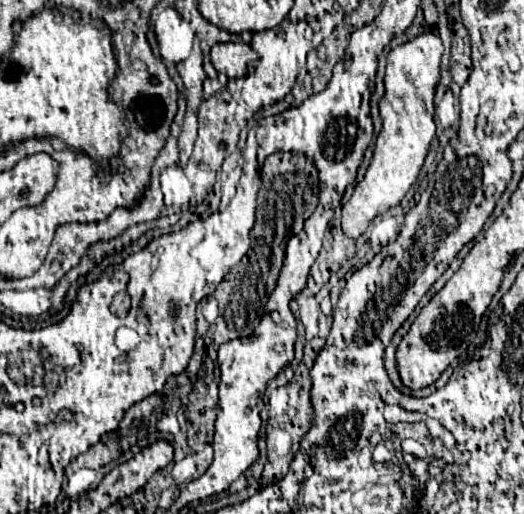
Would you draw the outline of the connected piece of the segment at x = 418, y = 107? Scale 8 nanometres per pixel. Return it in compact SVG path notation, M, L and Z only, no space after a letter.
M421 33L387 55L385 97L379 103L383 129L375 145L373 161L365 179L357 183L353 197L343 205L343 231L347 237L357 239L365 233L367 225L381 213L399 205L405 193L413 187L429 153L435 137L435 91L441 77L443 41L435 33Z

